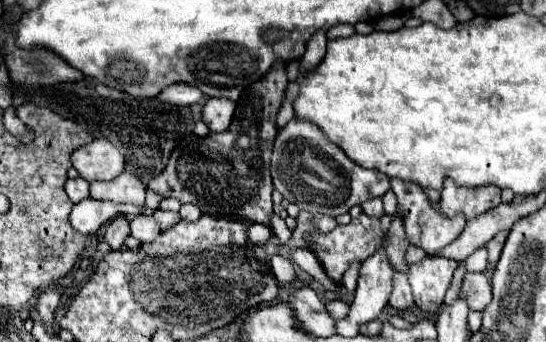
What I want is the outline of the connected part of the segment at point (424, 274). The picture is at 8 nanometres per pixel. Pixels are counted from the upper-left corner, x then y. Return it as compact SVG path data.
M438 255L424 257L420 263L410 265L408 281L414 293L414 303L422 311L434 313L440 309L456 267L458 263L454 259Z

